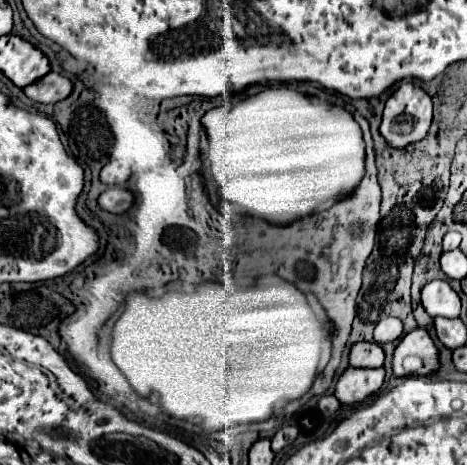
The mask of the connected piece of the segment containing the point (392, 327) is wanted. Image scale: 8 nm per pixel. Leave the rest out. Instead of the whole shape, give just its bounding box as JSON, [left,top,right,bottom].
[373,316,403,344]

